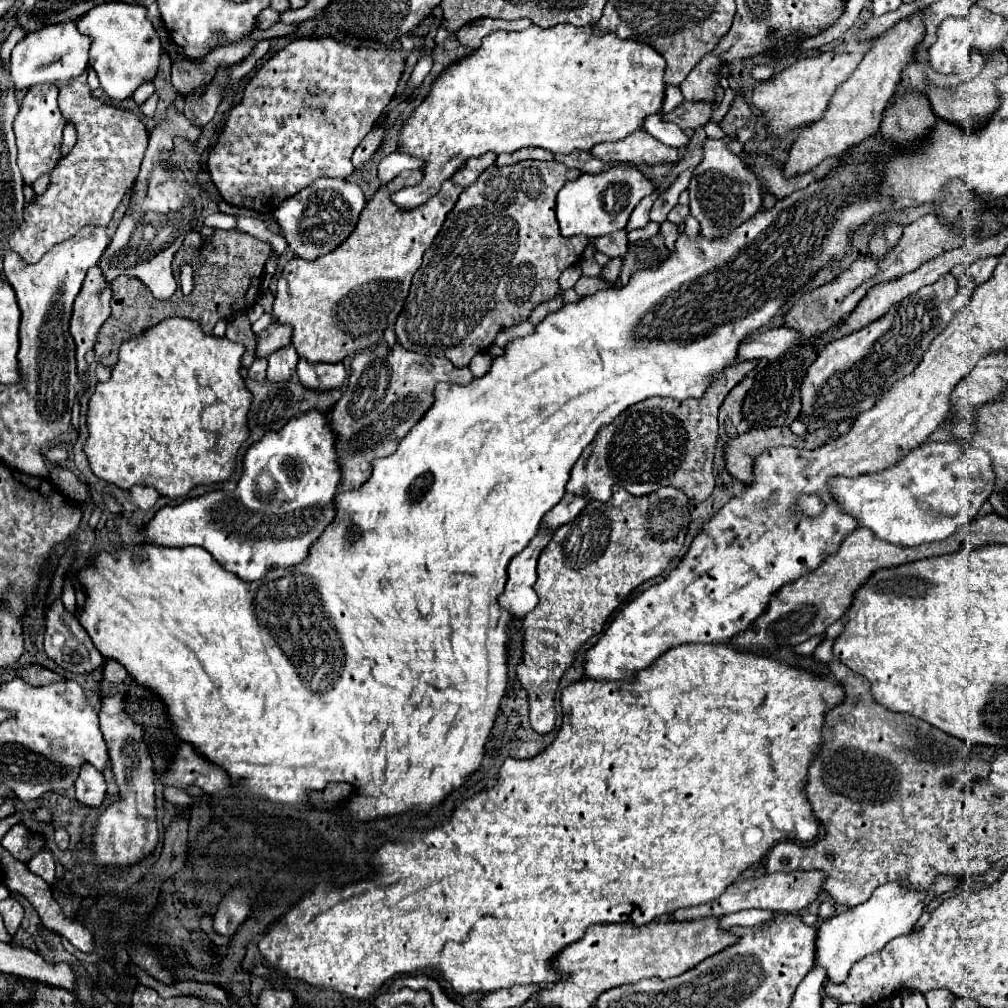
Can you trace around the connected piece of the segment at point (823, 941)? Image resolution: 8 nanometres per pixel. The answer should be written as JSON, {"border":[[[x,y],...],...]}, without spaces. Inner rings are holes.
{"border":[[[938,877],[938,881],[928,891],[908,891],[900,883],[880,885],[866,903],[854,909],[842,911],[826,919],[818,927],[814,967],[822,967],[826,971],[826,981],[836,985],[844,983],[844,979],[848,979],[848,973],[856,961],[864,959],[866,955],[878,953],[894,937],[908,935],[914,929],[916,921],[920,919],[924,905],[930,903],[936,895],[942,895],[954,889],[956,885],[958,885],[958,879],[950,879],[950,877]]]}

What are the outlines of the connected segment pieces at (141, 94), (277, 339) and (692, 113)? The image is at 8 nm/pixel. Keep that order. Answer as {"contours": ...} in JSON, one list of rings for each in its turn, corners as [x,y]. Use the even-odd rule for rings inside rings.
{"contours":[[[[146,81],[146,83],[142,83],[142,85],[136,89],[134,101],[136,101],[138,105],[142,105],[152,93],[154,93],[154,81]]],[[[270,323],[256,339],[258,339],[256,357],[266,359],[268,355],[276,353],[278,349],[290,345],[290,327],[284,327],[280,323]]],[[[684,101],[680,103],[672,113],[666,113],[664,119],[668,121],[674,121],[680,129],[696,129],[698,125],[704,125],[712,111],[714,111],[714,103],[706,103],[706,101],[698,101],[698,103],[692,103],[692,101]]]]}

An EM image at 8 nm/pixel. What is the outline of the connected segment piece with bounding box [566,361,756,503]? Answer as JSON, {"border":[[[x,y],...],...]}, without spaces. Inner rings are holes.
{"border":[[[756,361],[734,363],[700,399],[676,403],[674,399],[652,397],[628,407],[628,411],[618,415],[612,421],[612,427],[592,443],[592,447],[584,449],[572,469],[566,493],[606,503],[614,483],[622,485],[632,495],[648,495],[660,487],[672,485],[684,491],[688,499],[708,499],[714,489],[712,461],[718,443],[718,409],[728,391],[754,367]]]}

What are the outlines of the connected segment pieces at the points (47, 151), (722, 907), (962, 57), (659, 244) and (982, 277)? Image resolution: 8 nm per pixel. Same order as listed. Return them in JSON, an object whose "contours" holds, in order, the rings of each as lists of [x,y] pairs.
{"contours":[[[[38,83],[36,87],[30,87],[20,105],[20,113],[14,121],[14,133],[16,133],[16,145],[18,145],[18,167],[22,171],[24,183],[28,185],[32,185],[42,173],[48,173],[48,169],[54,167],[60,157],[62,129],[66,123],[64,123],[64,117],[60,115],[56,97],[58,97],[58,87],[54,83]]],[[[814,871],[774,873],[774,875],[752,877],[752,879],[740,879],[740,881],[734,881],[730,887],[726,887],[726,891],[718,899],[706,905],[692,907],[692,909],[678,909],[670,915],[670,919],[692,921],[692,919],[704,919],[704,917],[722,917],[742,909],[770,909],[776,913],[798,913],[800,909],[804,909],[818,897],[818,893],[822,891],[822,879],[824,879],[824,873],[814,873]]],[[[944,19],[936,33],[936,43],[928,49],[930,65],[940,73],[962,73],[970,67],[974,35],[966,19]]],[[[658,233],[652,239],[646,241],[636,241],[630,243],[628,253],[622,257],[622,271],[620,271],[620,285],[628,283],[630,275],[634,271],[640,269],[652,269],[658,267],[664,259],[666,259],[666,245],[664,245],[664,237]]],[[[984,257],[984,259],[974,261],[974,263],[970,265],[970,273],[972,273],[974,283],[976,283],[976,285],[980,285],[980,283],[988,281],[988,277],[992,275],[992,271],[994,271],[996,263],[998,263],[998,259],[996,259],[996,257]]]]}

